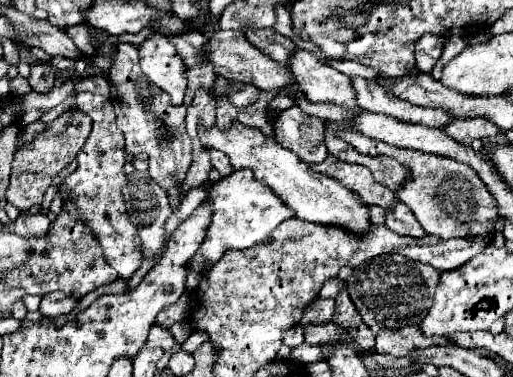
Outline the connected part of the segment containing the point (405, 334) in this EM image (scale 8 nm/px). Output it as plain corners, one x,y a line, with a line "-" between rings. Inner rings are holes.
419,324
417,326
405,326
397,330
383,328
377,334
377,346
375,352
379,354
391,354
391,356
407,356
415,348
431,348
431,346
453,346
445,336
423,336

